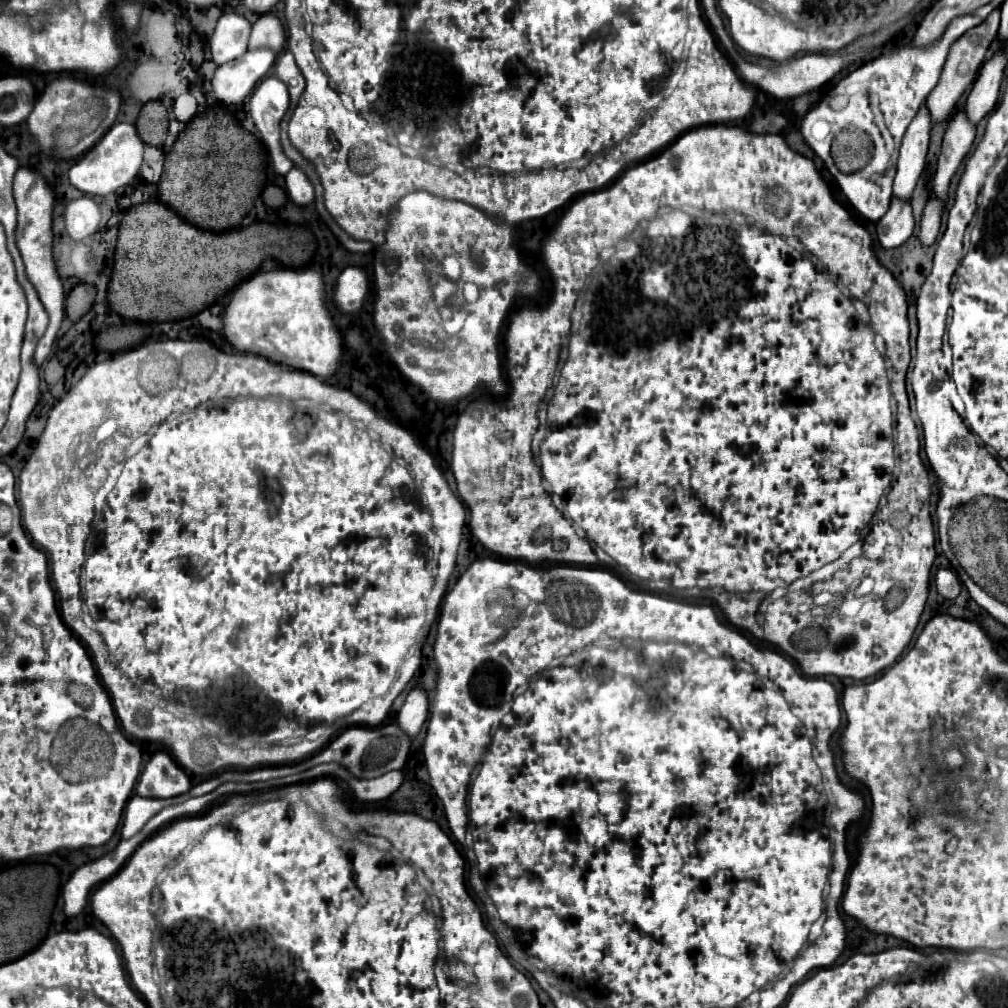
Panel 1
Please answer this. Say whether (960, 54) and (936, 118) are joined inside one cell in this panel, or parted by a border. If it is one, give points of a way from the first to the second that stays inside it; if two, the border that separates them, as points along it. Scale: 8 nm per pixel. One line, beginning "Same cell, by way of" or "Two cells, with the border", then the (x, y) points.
Same cell, by way of (950, 75)

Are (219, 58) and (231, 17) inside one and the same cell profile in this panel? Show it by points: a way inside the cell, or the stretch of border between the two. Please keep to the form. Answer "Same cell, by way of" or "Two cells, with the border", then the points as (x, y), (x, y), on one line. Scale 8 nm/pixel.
Same cell, by way of (221, 57)

